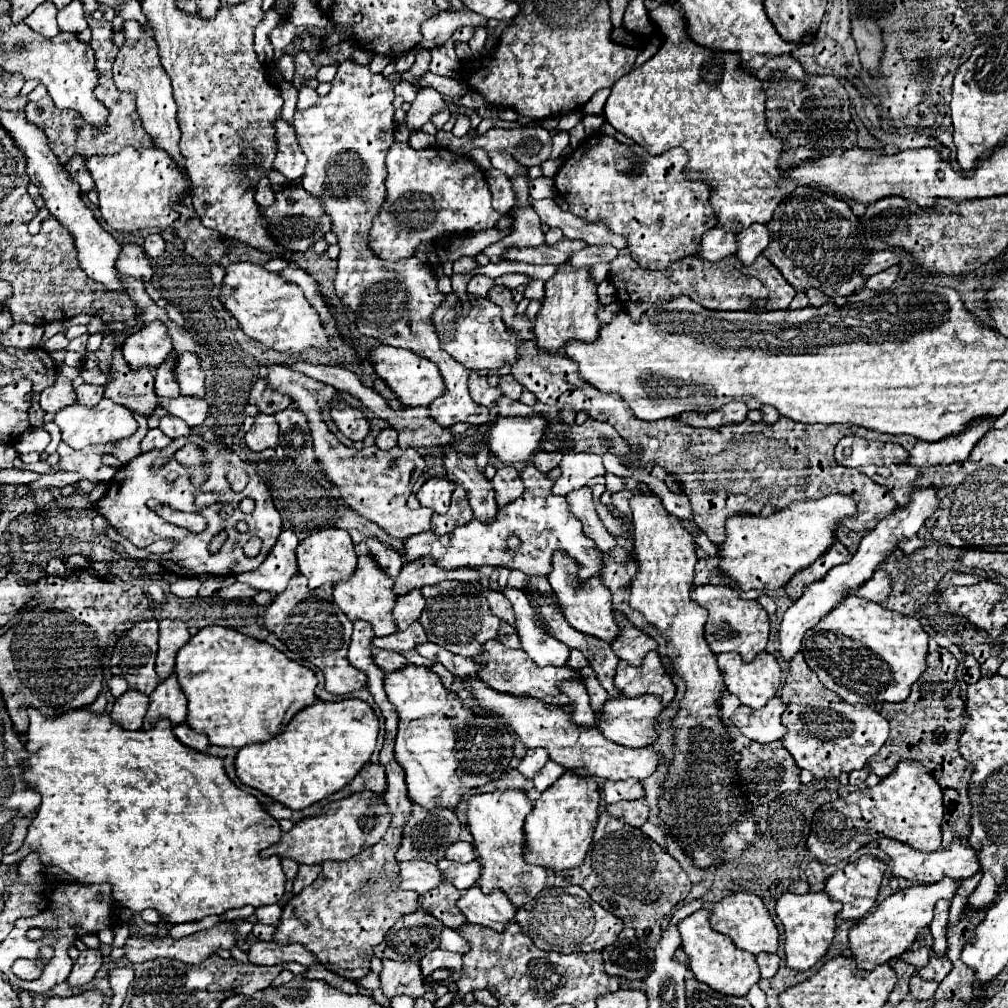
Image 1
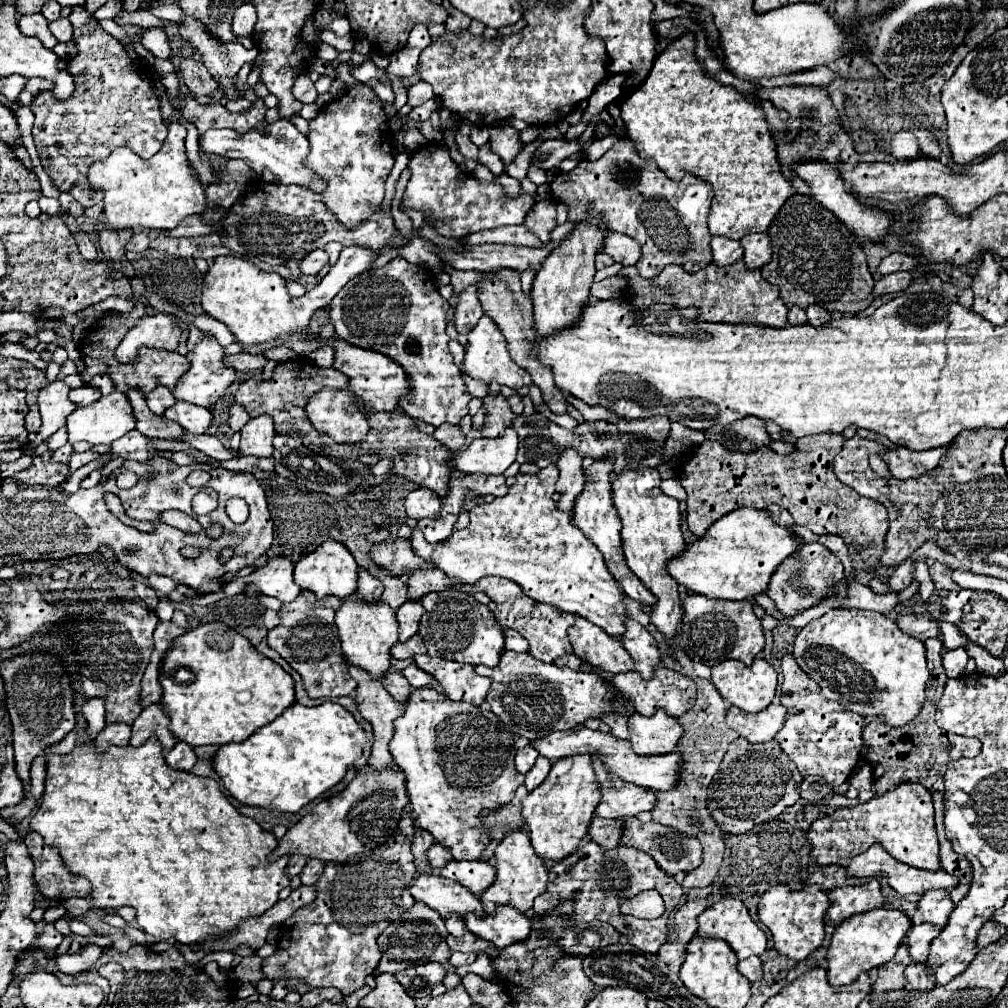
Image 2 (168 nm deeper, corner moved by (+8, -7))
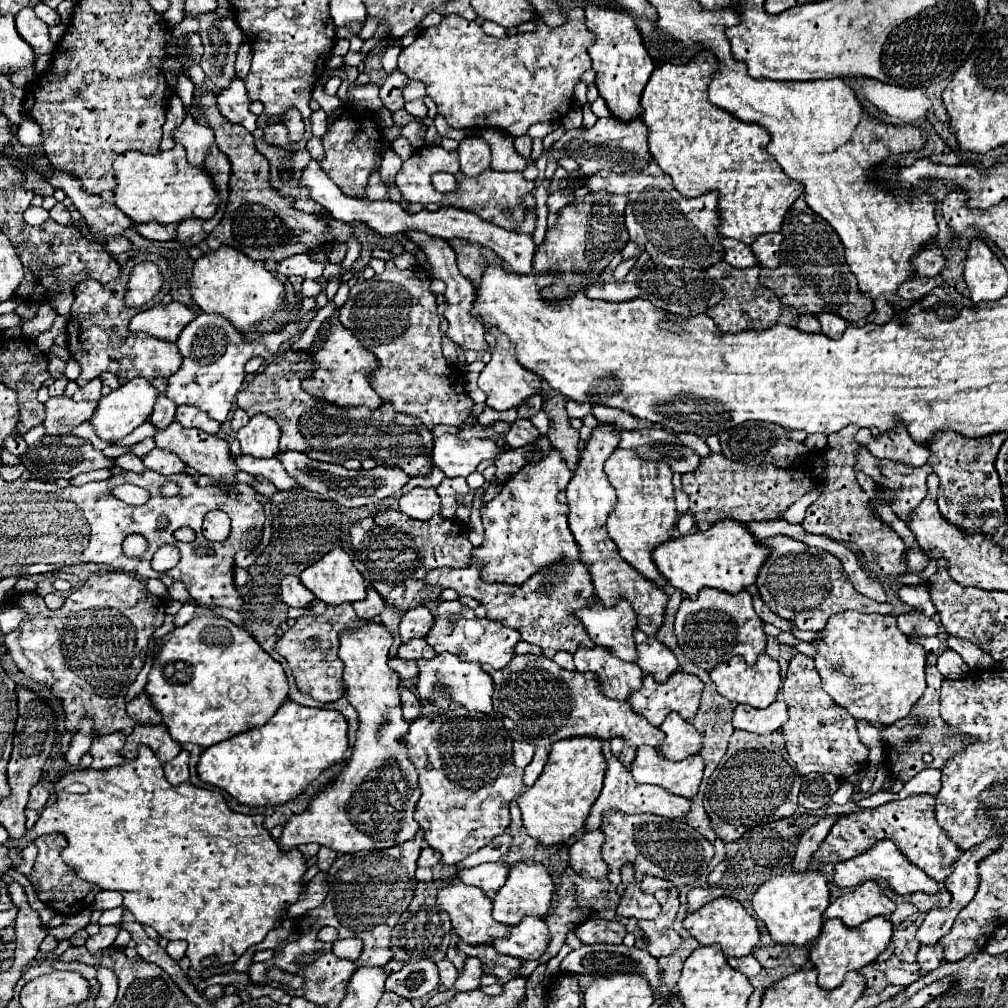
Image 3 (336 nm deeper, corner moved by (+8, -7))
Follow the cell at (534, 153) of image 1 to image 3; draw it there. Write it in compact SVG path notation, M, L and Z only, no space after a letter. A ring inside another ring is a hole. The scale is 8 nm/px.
M598 118L598 122L588 130L568 130L554 144L552 156L574 158L584 170L584 176L590 176L598 170L612 170L612 172L640 170L646 166L646 162L652 160L648 152L646 136L648 136L648 128L642 124L640 118L630 120L630 122L622 122L618 118Z

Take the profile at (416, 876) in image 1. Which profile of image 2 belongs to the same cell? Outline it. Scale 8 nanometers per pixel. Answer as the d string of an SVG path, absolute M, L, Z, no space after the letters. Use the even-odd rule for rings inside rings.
M422 874L412 882L410 892L416 900L426 902L430 908L434 908L442 918L466 918L468 914L476 914L480 918L484 916L480 898L472 890L466 890L460 882L442 876Z

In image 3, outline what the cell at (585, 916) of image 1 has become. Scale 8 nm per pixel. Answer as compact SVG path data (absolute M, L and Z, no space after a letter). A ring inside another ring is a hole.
M590 920L576 928L576 936L582 944L622 944L626 928L620 922Z

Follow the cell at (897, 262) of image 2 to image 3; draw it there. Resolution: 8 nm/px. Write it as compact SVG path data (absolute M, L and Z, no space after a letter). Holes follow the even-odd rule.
M924 248L914 254L910 264L918 276L938 276L944 268L944 256L938 248Z

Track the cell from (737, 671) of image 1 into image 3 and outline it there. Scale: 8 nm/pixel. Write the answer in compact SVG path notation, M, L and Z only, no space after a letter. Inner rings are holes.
M760 654L754 666L748 666L742 656L734 656L728 662L716 666L710 672L710 678L716 684L718 694L722 694L724 698L728 698L732 702L750 704L754 708L768 708L776 700L776 694L780 688L780 666L776 660L772 660L766 654Z

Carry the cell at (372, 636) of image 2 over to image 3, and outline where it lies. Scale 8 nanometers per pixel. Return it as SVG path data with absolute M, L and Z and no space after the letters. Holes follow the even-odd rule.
M358 622L354 630L344 630L344 634L340 636L338 656L344 662L346 698L358 710L358 718L360 718L356 746L342 774L334 780L334 784L324 788L310 802L308 810L292 816L286 822L284 832L278 840L282 850L290 850L290 848L296 848L300 844L310 844L310 842L332 848L338 854L354 854L362 850L384 850L384 848L410 840L420 828L418 822L412 818L414 806L420 798L418 774L414 770L414 764L408 760L406 748L402 744L402 738L408 730L408 722L402 718L402 708L400 708L400 694L398 694L400 678L388 666L390 646L392 646L392 634L384 624L378 624L378 622Z

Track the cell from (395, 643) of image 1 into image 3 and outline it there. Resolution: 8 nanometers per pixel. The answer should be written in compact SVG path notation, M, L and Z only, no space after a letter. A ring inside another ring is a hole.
M414 638L398 648L398 658L402 660L418 660L418 658L434 658L434 648L424 638Z

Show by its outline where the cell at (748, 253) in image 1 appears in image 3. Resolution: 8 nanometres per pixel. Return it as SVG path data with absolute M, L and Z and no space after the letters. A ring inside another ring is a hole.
M764 234L758 236L750 248L754 252L754 256L758 258L760 266L764 268L776 268L778 266L778 252L780 252L780 242L782 242L782 234Z

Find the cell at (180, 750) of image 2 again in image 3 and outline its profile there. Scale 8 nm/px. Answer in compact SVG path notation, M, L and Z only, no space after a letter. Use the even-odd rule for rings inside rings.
M182 750L176 758L172 758L170 762L164 764L164 772L166 772L166 778L170 784L176 786L180 782L188 782L188 778L190 778L188 760L190 760L190 754L186 750Z

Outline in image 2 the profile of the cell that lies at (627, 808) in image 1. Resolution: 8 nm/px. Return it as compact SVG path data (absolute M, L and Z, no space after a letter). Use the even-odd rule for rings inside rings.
M598 816L592 818L590 830L588 830L588 836L592 842L600 844L606 850L612 850L618 844L618 834L622 834L622 820L604 820Z

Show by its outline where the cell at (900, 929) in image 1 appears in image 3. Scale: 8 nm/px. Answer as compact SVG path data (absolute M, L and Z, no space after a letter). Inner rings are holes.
M882 916L866 920L858 928L848 928L846 924L842 924L836 918L826 920L822 934L818 936L816 944L810 950L810 960L818 970L818 986L832 990L832 988L842 984L846 972L860 970L860 968L876 962L876 958L882 954L882 950L886 950L886 946L890 944L892 932L894 932L892 922L888 918L882 918Z

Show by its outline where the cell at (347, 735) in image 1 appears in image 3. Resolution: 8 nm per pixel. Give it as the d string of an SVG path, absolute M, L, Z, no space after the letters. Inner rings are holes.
M286 700L278 712L258 728L252 728L244 734L238 734L230 740L218 742L206 748L198 760L198 776L212 786L226 790L232 798L246 806L278 806L300 796L308 784L312 784L324 770L344 760L348 750L348 722L336 710L326 708L308 708Z

